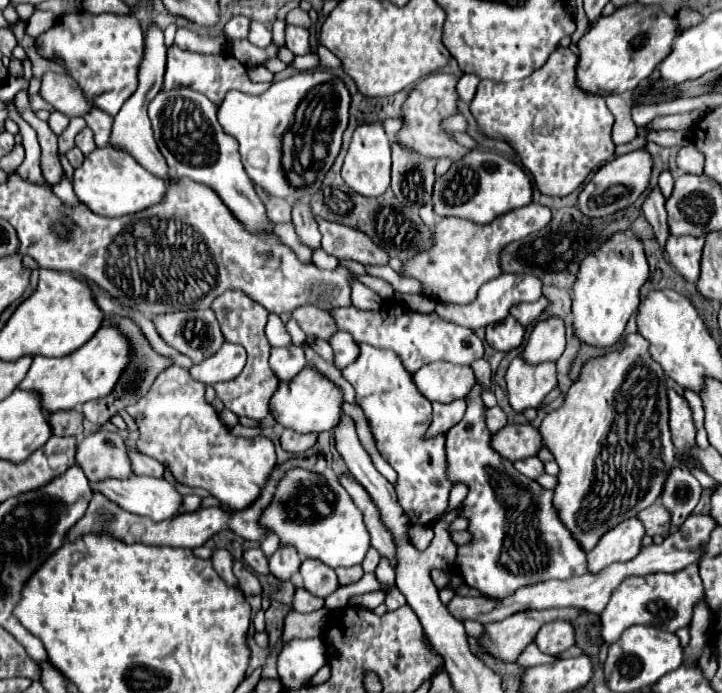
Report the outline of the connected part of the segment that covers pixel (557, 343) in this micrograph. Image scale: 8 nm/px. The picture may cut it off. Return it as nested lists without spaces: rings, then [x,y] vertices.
[[[548,318],[534,326],[522,352],[522,360],[532,366],[540,362],[556,362],[562,356],[564,346],[564,322],[560,318]]]

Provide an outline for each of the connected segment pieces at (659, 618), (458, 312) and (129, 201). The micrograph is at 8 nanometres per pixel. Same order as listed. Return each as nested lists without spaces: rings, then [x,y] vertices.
[[[688,566],[674,574],[656,572],[656,574],[648,574],[648,576],[630,576],[612,592],[608,606],[600,614],[602,636],[608,644],[612,644],[632,624],[656,626],[666,632],[676,632],[690,624],[694,606],[702,598],[704,598],[704,588],[700,582],[698,566]]]
[[[500,274],[500,278],[494,278],[490,282],[486,282],[480,290],[478,290],[478,296],[474,302],[466,304],[466,306],[456,306],[456,304],[436,304],[436,314],[444,320],[450,320],[450,322],[456,322],[464,328],[470,328],[470,330],[478,330],[478,328],[484,328],[488,324],[496,324],[500,320],[504,320],[508,316],[508,310],[514,306],[514,304],[520,304],[520,302],[536,302],[538,298],[542,296],[542,282],[532,276],[532,274]]]
[[[112,146],[96,148],[94,152],[90,152],[84,158],[82,166],[74,170],[72,186],[78,202],[86,204],[94,214],[110,216],[110,218],[146,210],[148,206],[160,202],[166,190],[164,180],[156,178],[154,174],[148,174],[148,170],[144,170],[130,154],[122,150],[114,150]]]

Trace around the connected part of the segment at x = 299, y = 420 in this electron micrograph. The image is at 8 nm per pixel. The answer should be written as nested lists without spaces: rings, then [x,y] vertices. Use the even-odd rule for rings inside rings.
[[[304,368],[292,382],[282,382],[270,400],[270,412],[276,422],[284,428],[292,428],[296,432],[328,432],[334,430],[342,416],[344,396],[342,390],[324,374]]]

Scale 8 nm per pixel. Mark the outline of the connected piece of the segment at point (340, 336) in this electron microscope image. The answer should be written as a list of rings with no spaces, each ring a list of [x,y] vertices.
[[[336,332],[332,338],[330,338],[330,346],[334,350],[334,364],[336,368],[344,368],[348,364],[352,364],[356,360],[356,354],[360,352],[358,344],[354,342],[352,334],[350,332]]]

